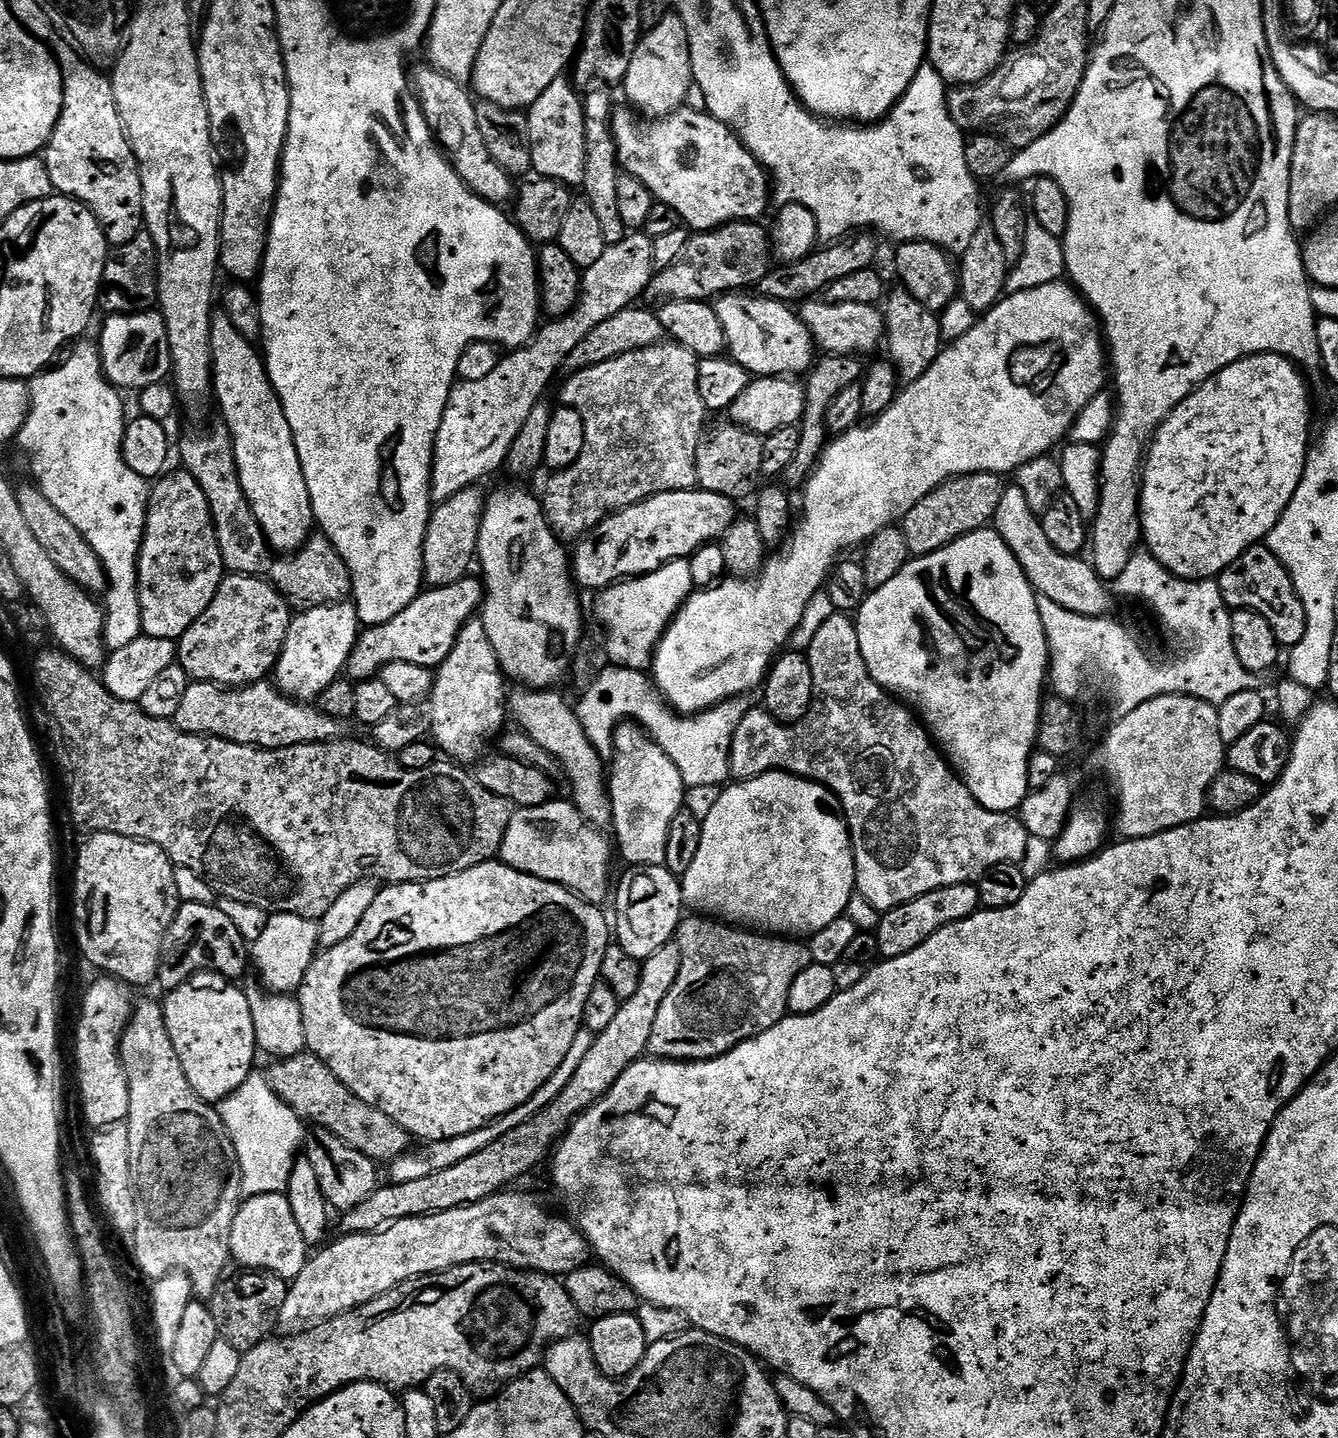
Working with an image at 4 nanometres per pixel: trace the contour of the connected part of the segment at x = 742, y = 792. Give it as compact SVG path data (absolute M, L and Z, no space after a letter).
M774 771L749 780L732 782L723 789L721 798L710 811L701 826L701 842L694 862L682 876L685 905L693 913L715 918L721 922L731 922L735 927L751 930L761 934L775 934L781 938L811 938L825 930L830 922L843 917L848 911L850 898L856 892L856 859L852 849L852 834L848 831L848 820L844 816L844 808L840 799L814 780L806 780L803 776L793 776L791 772Z

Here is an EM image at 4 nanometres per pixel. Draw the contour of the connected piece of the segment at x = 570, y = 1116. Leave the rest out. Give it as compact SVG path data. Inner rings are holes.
M674 942L662 946L662 950L650 954L650 958L642 961L640 982L634 998L623 1001L618 1015L610 1021L610 1026L606 1026L606 1030L595 1033L590 1051L582 1060L581 1065L578 1066L578 1070L574 1072L570 1086L566 1086L566 1090L562 1090L562 1094L558 1094L558 1098L554 1102L550 1102L550 1106L546 1106L539 1114L522 1122L522 1126L518 1126L516 1130L510 1130L510 1134L502 1134L502 1138L498 1138L498 1142L486 1146L486 1150L478 1150L478 1154L458 1162L458 1166L450 1166L446 1170L432 1172L426 1178L418 1178L418 1182L402 1182L401 1184L388 1182L385 1183L385 1188L384 1185L377 1187L376 1191L370 1194L370 1198L366 1198L366 1202L354 1206L349 1212L343 1213L339 1217L341 1228L339 1231L344 1234L379 1232L381 1228L387 1228L388 1225L406 1218L429 1216L431 1212L445 1212L451 1208L464 1208L468 1204L482 1202L488 1196L505 1191L509 1186L515 1185L512 1184L515 1180L520 1180L527 1172L534 1171L544 1159L545 1163L553 1149L563 1140L565 1132L572 1127L572 1121L579 1118L587 1108L593 1108L611 1090L614 1082L618 1082L618 1078L622 1078L622 1074L626 1074L626 1070L648 1052L650 1033L654 1030L658 1010L662 1007L666 994L670 994L670 986L673 986L675 979L678 978L681 967L682 950Z

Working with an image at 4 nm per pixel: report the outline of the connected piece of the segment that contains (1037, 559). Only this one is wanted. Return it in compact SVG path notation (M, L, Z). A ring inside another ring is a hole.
M1007 485L1002 501L998 504L998 510L995 511L992 526L1018 558L1019 565L1022 566L1027 580L1031 582L1035 591L1040 596L1048 597L1058 605L1065 606L1071 613L1082 614L1083 617L1100 617L1111 613L1113 597L1110 594L1110 597L1106 595L1105 581L1087 559L1062 554L1056 550L1051 545L1041 522L1039 513L1030 509L1030 502L1027 501L1026 494L1020 486Z

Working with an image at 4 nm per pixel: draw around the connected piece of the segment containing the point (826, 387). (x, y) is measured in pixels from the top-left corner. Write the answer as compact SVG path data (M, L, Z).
M824 354L813 363L806 376L807 394L806 410L804 419L800 421L798 427L800 430L800 441L798 442L798 454L794 457L794 462L786 466L782 477L785 485L797 484L803 485L808 477L816 471L816 465L820 463L820 456L823 455L826 445L830 440L828 430L828 411L834 398L846 390L846 386L861 383L862 377L866 372L866 364L859 355L854 356L833 356Z

